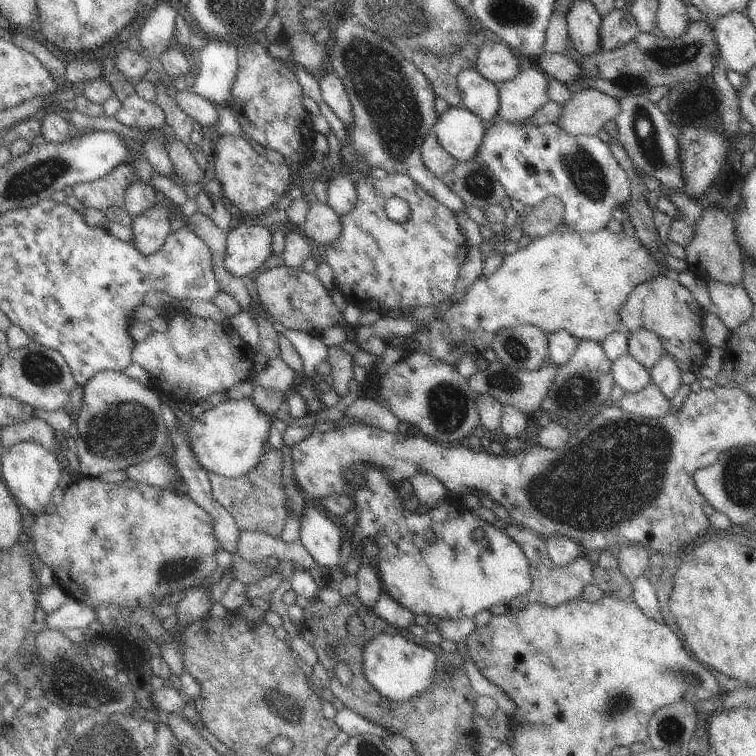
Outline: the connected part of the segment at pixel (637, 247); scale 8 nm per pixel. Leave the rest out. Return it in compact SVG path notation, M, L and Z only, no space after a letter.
M607 227L603 229L598 229L593 233L577 233L574 232L558 232L552 231L548 234L545 234L543 237L540 237L537 240L532 240L528 246L516 249L514 253L503 254L503 261L497 272L494 272L490 276L480 275L474 282L467 288L467 294L464 295L464 298L457 302L455 305L452 305L444 314L441 315L439 319L436 319L434 322L426 325L425 332L419 333L417 337L411 337L413 344L407 349L407 356L412 352L422 352L428 353L430 356L433 356L435 359L443 360L444 362L450 363L451 365L457 366L459 359L465 353L470 353L475 357L481 357L482 351L490 347L493 341L493 338L497 335L497 332L504 327L513 327L516 325L534 325L538 328L541 328L548 335L550 333L565 330L568 331L574 338L577 338L578 342L581 340L591 340L601 343L607 336L610 336L614 331L622 331L621 326L621 316L620 309L626 304L628 297L632 294L632 291L641 284L644 284L646 281L651 281L660 275L665 275L664 266L656 260L656 256L650 252L650 250L642 244L638 236L629 236L625 234L624 231L614 233L608 230Z

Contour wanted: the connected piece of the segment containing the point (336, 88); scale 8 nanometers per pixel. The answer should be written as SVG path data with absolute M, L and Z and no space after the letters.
M326 73L317 77L317 81L326 104L340 118L344 126L351 125L353 121L352 105L340 77L336 74Z

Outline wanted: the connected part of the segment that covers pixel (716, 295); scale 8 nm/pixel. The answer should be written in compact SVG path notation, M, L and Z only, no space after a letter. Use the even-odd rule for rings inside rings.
M710 279L707 282L715 313L731 331L749 323L753 315L753 302L742 283L726 284Z

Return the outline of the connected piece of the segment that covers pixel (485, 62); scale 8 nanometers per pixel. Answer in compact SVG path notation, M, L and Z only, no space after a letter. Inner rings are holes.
M486 40L479 46L474 68L484 78L501 84L516 78L524 66L523 60L515 56L508 45Z

